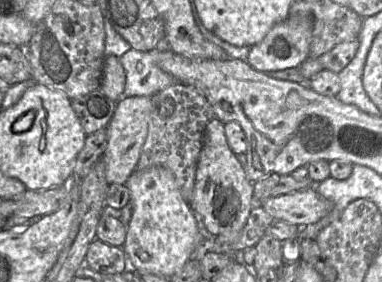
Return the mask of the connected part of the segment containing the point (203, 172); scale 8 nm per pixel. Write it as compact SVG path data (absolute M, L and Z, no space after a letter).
M218 118L210 120L205 127L203 146L196 167L193 195L188 203L205 229L214 236L238 236L254 206L253 184L230 149L224 123Z

